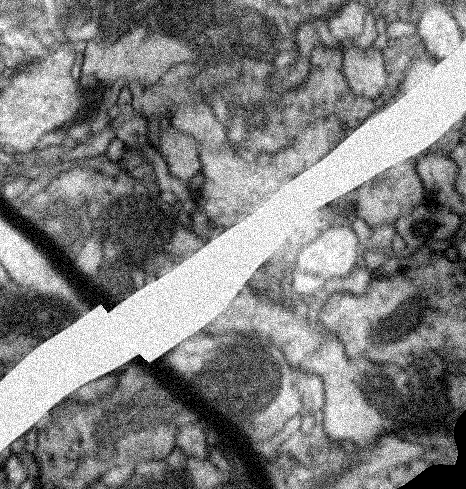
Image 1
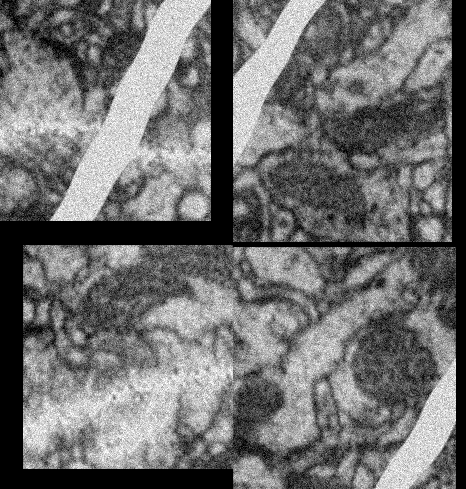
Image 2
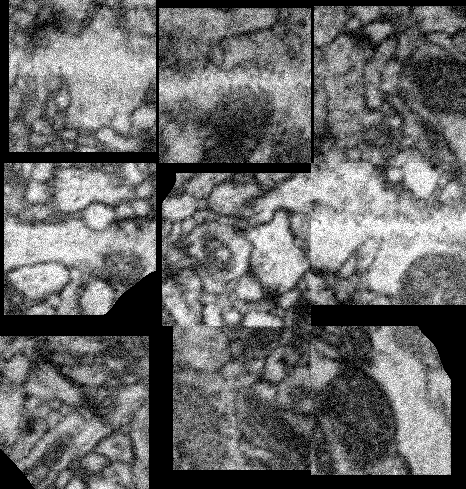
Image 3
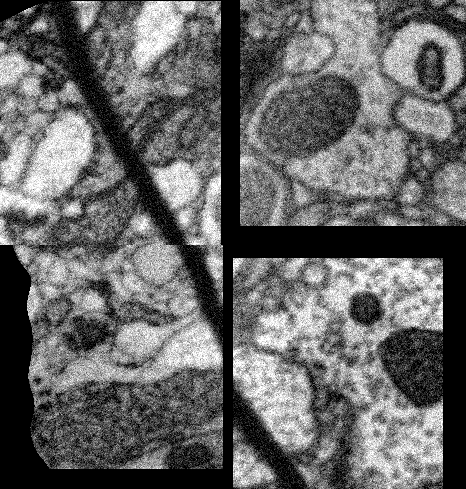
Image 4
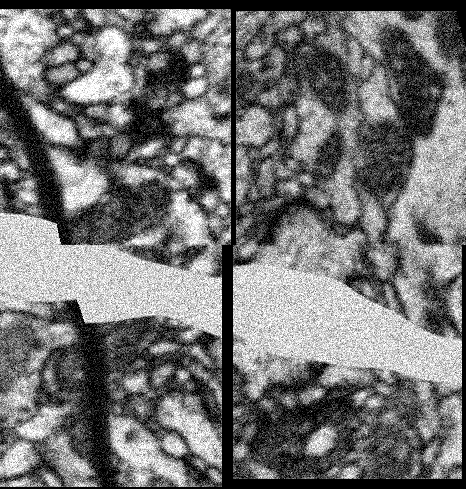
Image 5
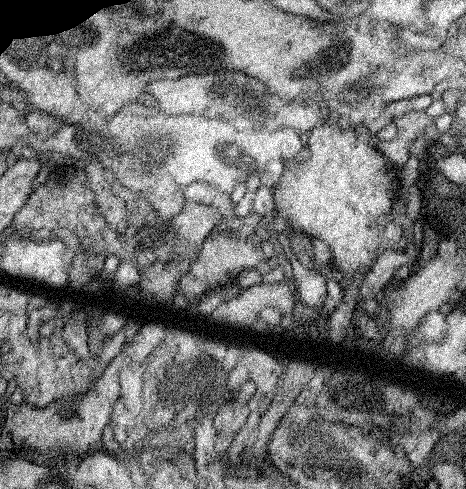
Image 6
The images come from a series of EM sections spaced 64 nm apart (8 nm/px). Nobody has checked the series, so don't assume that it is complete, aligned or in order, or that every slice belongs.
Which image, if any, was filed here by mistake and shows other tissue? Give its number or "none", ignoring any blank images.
4

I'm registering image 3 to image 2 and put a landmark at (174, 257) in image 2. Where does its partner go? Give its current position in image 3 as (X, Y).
(339, 412)

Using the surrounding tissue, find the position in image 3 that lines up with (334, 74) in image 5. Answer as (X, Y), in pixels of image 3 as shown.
(449, 79)

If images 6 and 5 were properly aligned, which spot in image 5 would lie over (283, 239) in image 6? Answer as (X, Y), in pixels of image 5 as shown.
(259, 223)

